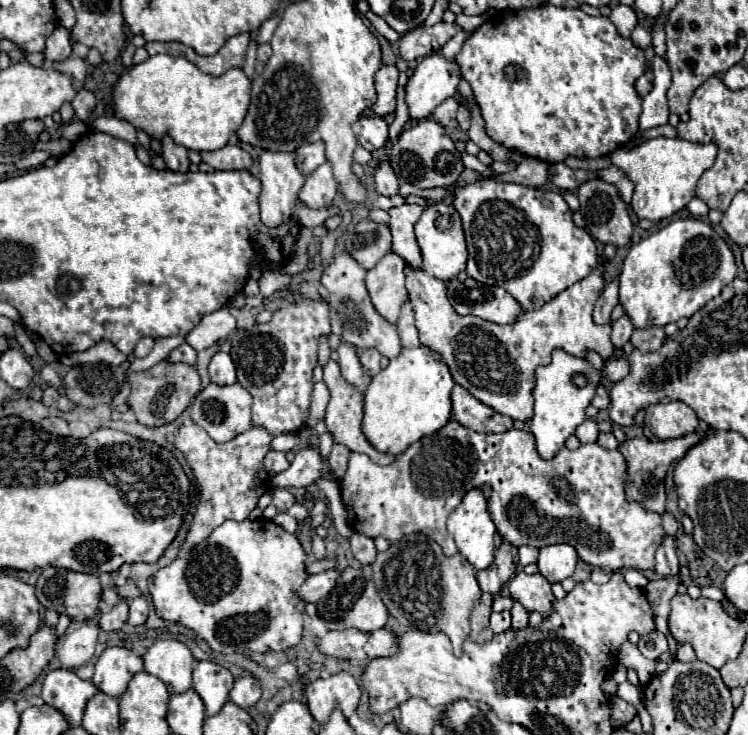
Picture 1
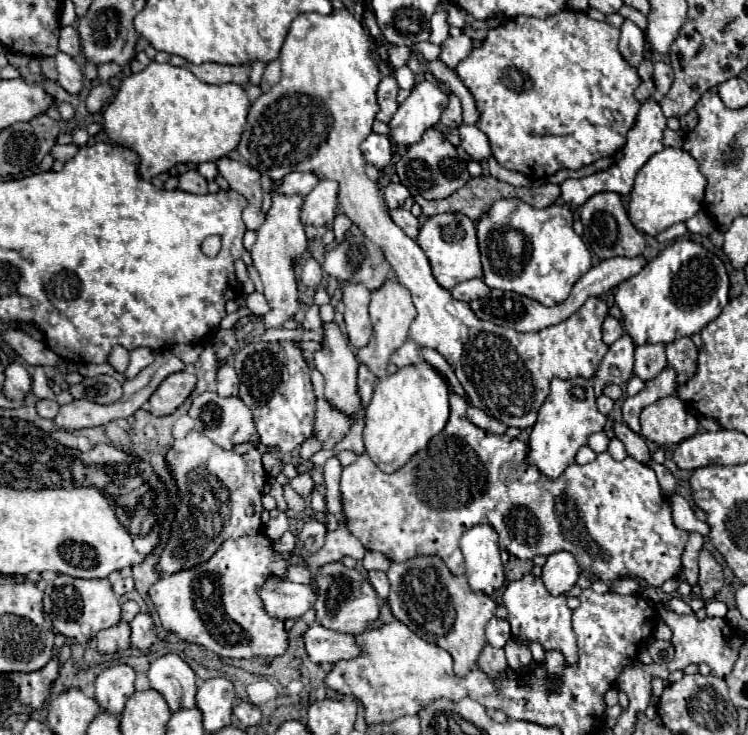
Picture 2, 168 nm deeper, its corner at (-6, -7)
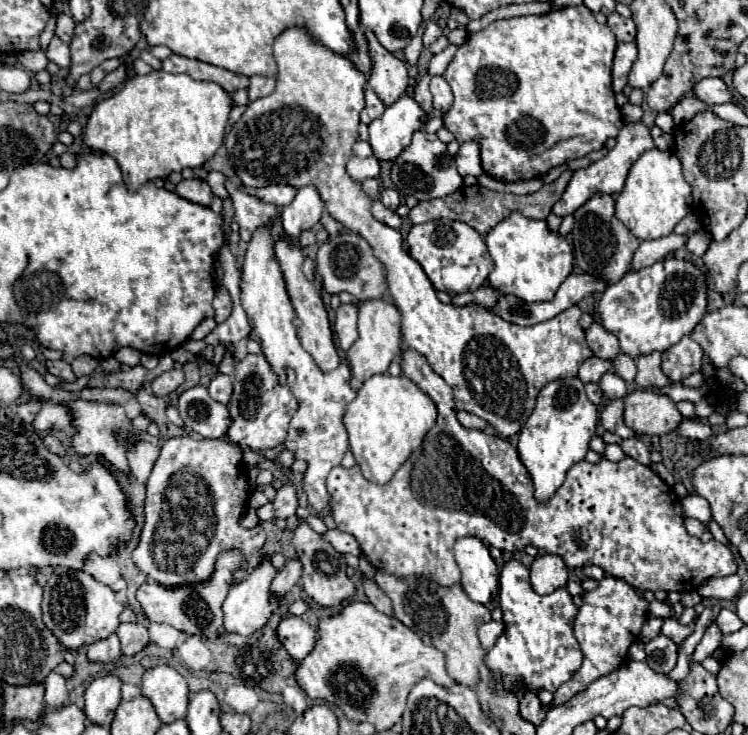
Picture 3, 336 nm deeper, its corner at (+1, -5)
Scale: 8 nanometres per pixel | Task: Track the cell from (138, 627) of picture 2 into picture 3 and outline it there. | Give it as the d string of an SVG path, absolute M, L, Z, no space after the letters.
M120 623L116 635L120 639L122 655L136 655L150 643L148 629L142 623Z

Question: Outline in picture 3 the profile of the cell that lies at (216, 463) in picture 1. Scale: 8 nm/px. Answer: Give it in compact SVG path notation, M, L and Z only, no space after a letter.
M174 437L164 441L146 483L144 527L140 543L132 553L142 573L166 589L198 585L212 577L218 553L238 549L244 555L244 567L236 569L232 583L248 579L262 563L266 531L262 527L240 527L240 517L248 505L248 485L240 463L242 449L226 439Z

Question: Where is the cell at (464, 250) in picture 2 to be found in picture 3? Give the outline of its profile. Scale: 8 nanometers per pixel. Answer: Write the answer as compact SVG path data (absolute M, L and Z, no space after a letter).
M438 219L438 221L414 225L406 237L406 243L408 243L410 257L422 265L424 273L428 275L434 289L438 289L438 291L446 291L446 287L442 283L442 269L448 265L458 265L464 269L476 265L476 275L480 275L482 281L486 281L488 273L492 271L492 259L488 257L484 239L480 237L478 231L474 231L472 227L468 227L466 223L460 223L460 221Z

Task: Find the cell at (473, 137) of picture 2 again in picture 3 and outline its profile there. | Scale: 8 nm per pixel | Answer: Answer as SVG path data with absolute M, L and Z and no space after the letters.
M460 143L460 151L456 153L456 167L462 177L466 177L466 175L478 177L484 173L482 165L480 165L478 143Z

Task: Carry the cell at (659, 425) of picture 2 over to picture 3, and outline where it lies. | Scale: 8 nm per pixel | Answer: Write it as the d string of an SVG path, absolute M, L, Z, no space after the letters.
M638 389L624 397L624 423L638 435L664 435L682 421L674 401L652 389Z

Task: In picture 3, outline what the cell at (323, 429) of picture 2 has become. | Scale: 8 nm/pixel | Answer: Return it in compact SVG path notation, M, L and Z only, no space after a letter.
M268 227L256 231L256 235L252 235L252 241L248 243L240 275L240 291L242 307L252 327L248 339L260 343L262 355L270 363L272 371L278 375L280 383L286 381L288 367L292 367L296 373L292 393L298 401L298 409L290 421L290 429L282 447L294 453L296 459L304 459L308 463L302 479L302 489L308 495L308 503L316 509L318 517L326 517L332 513L332 495L328 493L324 481L332 467L340 465L344 453L348 451L348 435L344 431L342 415L346 411L346 405L356 397L356 391L348 383L352 373L346 363L342 363L336 371L324 373L316 365L312 355L302 349L294 327L296 313L292 311L292 303L288 303L284 279L280 279L280 265L272 255L272 239L268 239Z

